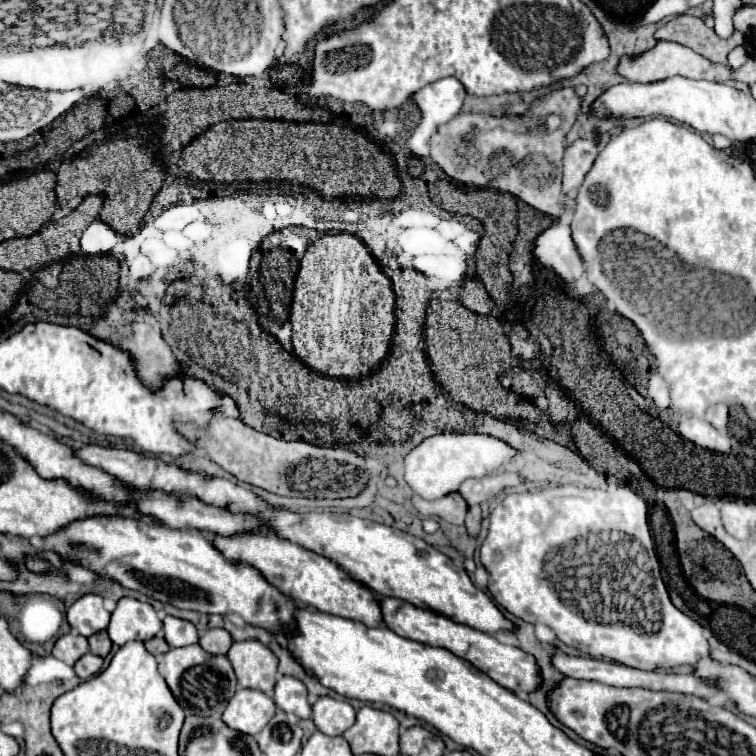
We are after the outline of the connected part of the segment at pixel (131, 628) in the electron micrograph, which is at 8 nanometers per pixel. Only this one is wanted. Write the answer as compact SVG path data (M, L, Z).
M121 597L115 611L111 613L111 623L107 633L115 645L125 645L129 641L147 641L161 633L161 619L157 611L143 601L133 597Z

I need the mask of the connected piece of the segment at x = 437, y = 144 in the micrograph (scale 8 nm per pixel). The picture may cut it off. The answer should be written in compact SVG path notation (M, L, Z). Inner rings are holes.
M565 87L539 97L523 111L523 115L511 113L509 107L505 107L501 117L493 113L459 113L449 123L437 127L431 137L431 157L455 181L507 191L537 211L559 217L565 209L575 207L575 201L561 193L561 157L565 133L575 125L581 103L583 99L575 89ZM551 113L565 117L561 127L551 133L539 133L537 127L543 125L545 117Z

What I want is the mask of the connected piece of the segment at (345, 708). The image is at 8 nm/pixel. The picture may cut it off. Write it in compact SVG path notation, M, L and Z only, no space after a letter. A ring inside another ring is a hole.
M319 697L313 705L313 721L325 735L343 735L355 723L355 709L347 701Z

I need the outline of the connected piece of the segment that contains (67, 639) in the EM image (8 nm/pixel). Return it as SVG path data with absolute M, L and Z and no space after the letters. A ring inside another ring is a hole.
M67 633L67 635L59 637L59 641L55 643L53 657L61 659L67 665L75 665L87 651L89 651L89 645L87 645L87 639L85 637Z

